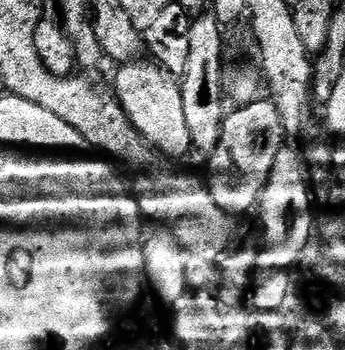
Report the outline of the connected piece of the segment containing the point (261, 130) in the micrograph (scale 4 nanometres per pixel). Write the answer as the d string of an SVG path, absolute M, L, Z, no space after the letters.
M259 98L244 106L239 106L225 115L219 132L215 150L208 156L208 187L214 202L230 216L237 216L252 209L259 203L261 188L272 171L274 160L283 149L286 131L274 103L268 98Z

